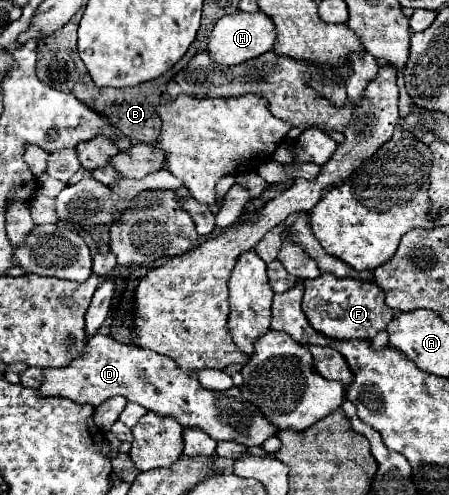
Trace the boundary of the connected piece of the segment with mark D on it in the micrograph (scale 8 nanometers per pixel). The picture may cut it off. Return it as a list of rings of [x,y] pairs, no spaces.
[[[102,333],[90,337],[86,355],[74,359],[70,367],[44,371],[40,395],[68,397],[78,403],[90,403],[92,407],[98,407],[108,397],[124,395],[128,401],[140,403],[152,413],[176,419],[186,429],[204,431],[214,441],[236,441],[248,447],[262,445],[270,435],[276,433],[274,425],[270,425],[262,413],[242,397],[238,387],[208,391],[194,375],[184,373],[170,357],[138,345],[124,345]]]

